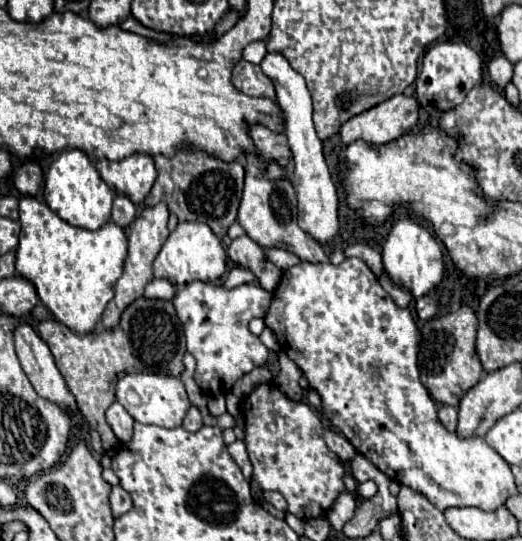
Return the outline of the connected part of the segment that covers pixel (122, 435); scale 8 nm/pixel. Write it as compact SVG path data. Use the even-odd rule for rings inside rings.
M114 402L108 410L106 410L106 422L110 424L110 428L114 430L116 438L120 442L128 442L132 438L132 426L134 426L134 418L124 410L124 406L120 402Z

